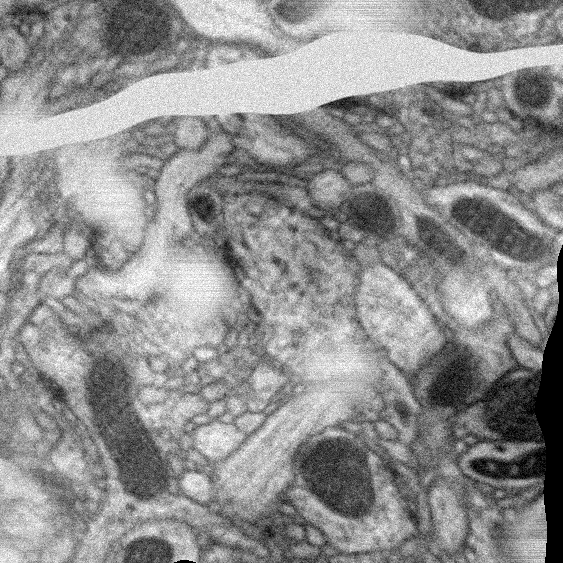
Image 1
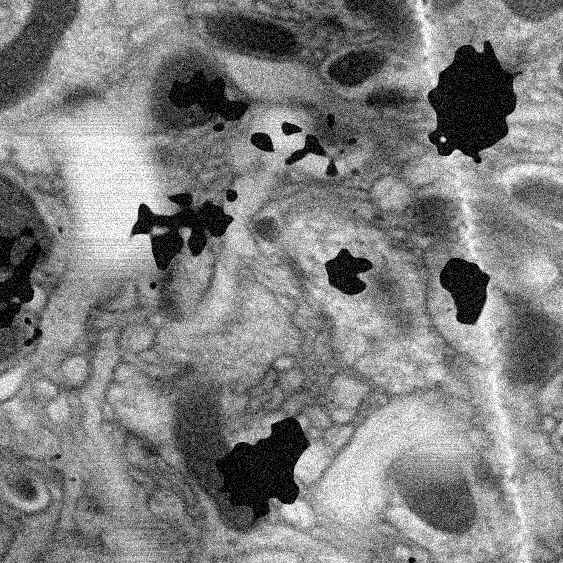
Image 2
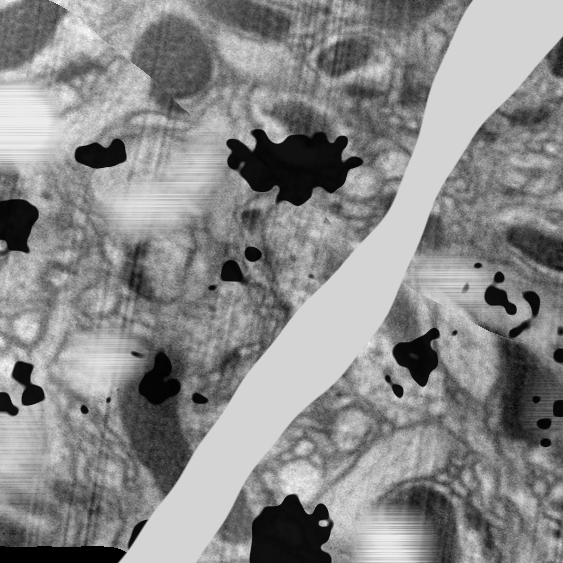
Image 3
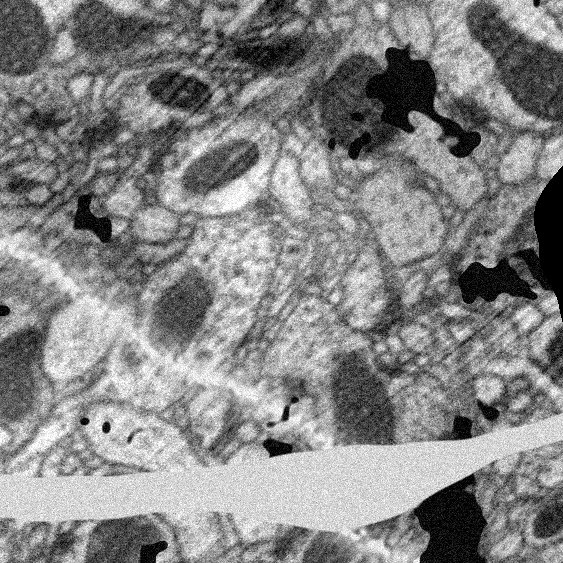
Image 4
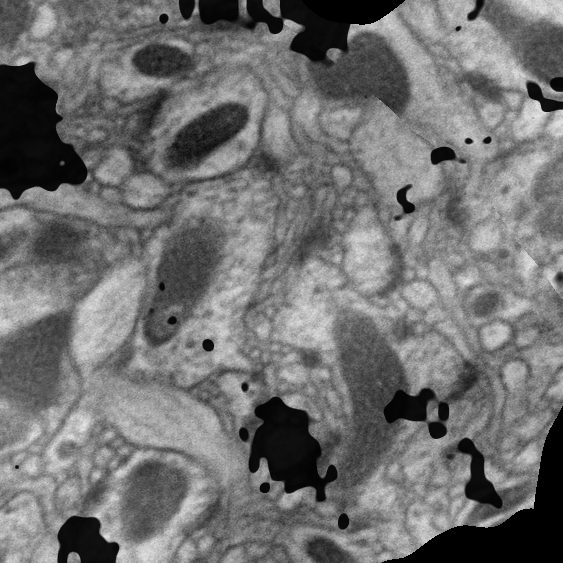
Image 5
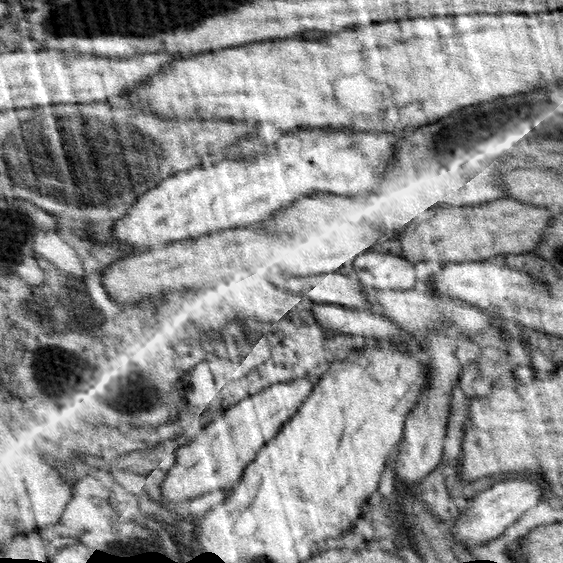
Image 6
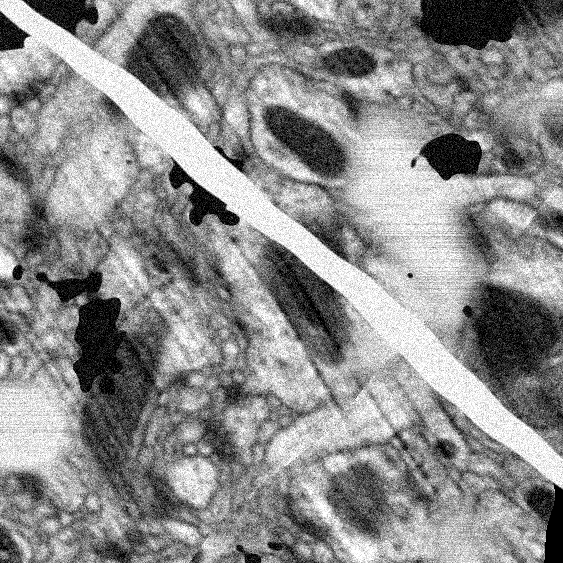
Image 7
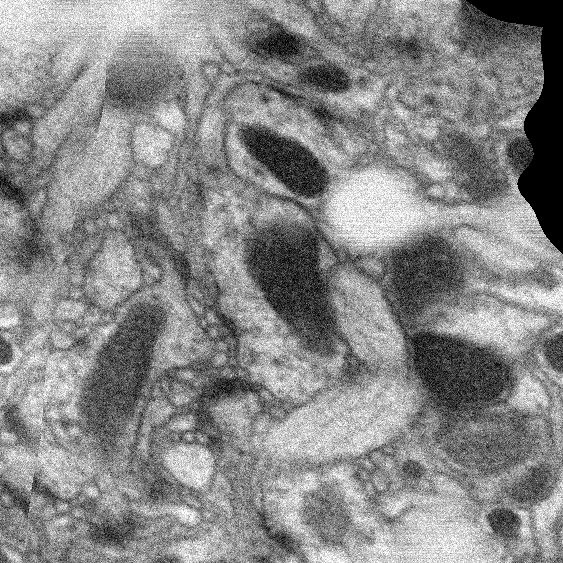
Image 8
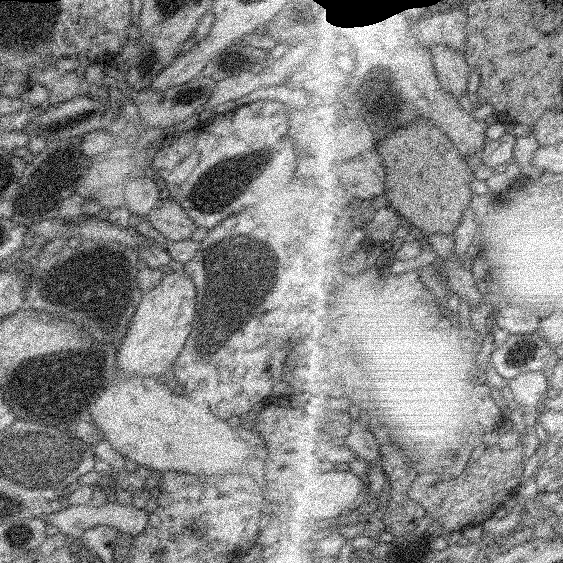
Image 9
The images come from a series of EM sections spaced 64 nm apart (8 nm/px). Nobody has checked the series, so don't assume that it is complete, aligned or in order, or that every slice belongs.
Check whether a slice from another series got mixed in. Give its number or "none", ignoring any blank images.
6

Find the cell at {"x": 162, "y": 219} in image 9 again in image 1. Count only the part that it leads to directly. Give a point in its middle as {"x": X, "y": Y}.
{"x": 328, "y": 189}

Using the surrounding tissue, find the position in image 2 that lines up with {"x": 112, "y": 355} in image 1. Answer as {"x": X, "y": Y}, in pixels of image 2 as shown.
{"x": 197, "y": 396}

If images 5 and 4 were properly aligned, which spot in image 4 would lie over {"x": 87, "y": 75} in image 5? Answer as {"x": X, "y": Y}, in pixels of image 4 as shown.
{"x": 102, "y": 102}

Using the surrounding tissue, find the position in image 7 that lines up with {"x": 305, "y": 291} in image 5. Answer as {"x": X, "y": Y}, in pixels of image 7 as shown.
{"x": 188, "y": 312}

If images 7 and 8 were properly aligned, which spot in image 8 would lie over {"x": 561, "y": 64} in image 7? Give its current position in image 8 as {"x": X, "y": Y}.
{"x": 529, "y": 91}

